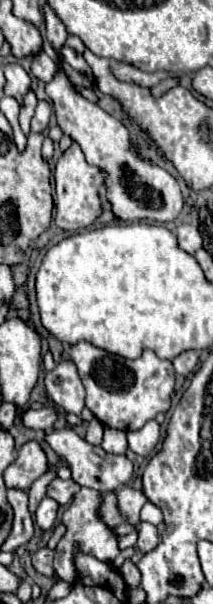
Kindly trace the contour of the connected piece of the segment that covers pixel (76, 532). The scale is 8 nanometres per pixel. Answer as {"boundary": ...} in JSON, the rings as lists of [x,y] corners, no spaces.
{"boundary":[[[81,487],[79,493],[75,495],[73,503],[69,505],[69,509],[63,513],[63,523],[67,527],[67,533],[63,535],[63,539],[59,541],[57,549],[55,549],[55,573],[69,583],[75,583],[79,579],[77,567],[75,567],[75,551],[79,549],[85,555],[91,555],[103,563],[113,561],[119,555],[117,549],[117,537],[105,527],[105,523],[99,519],[97,515],[97,507],[99,507],[99,493],[95,489],[89,487]]]}

